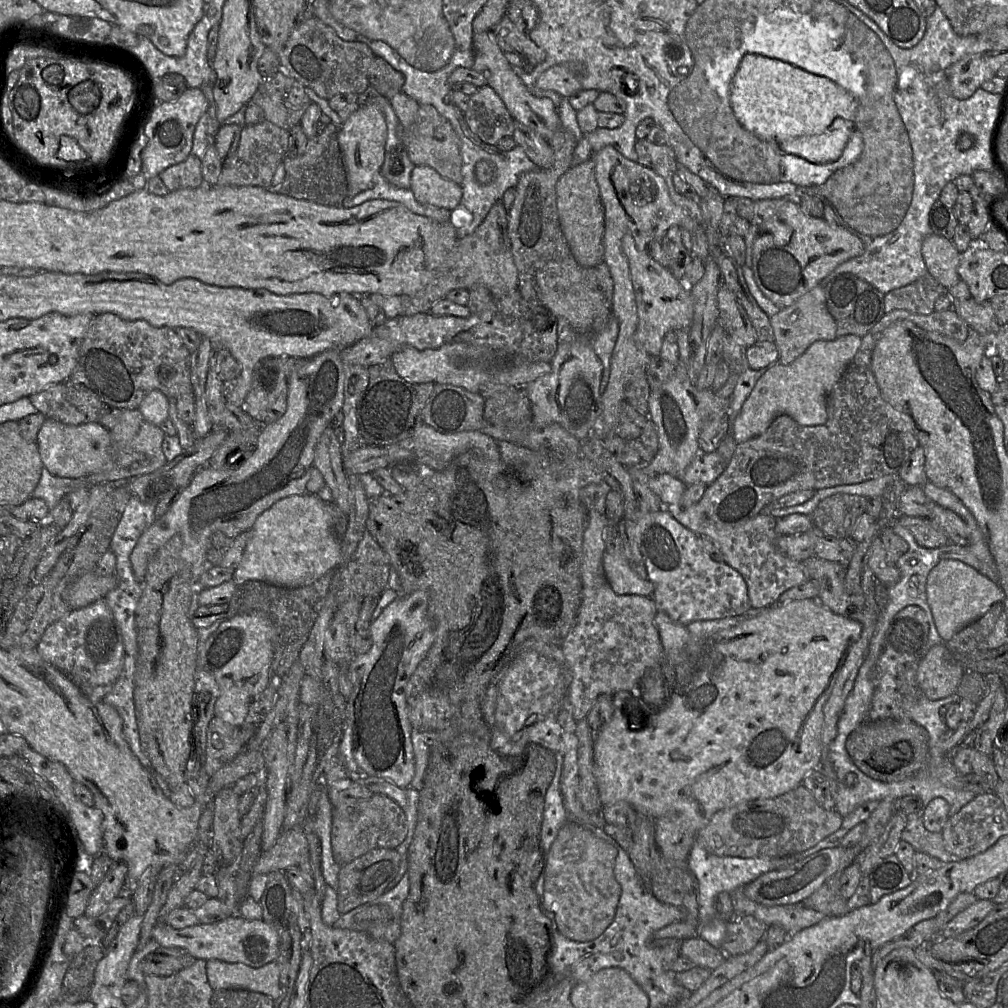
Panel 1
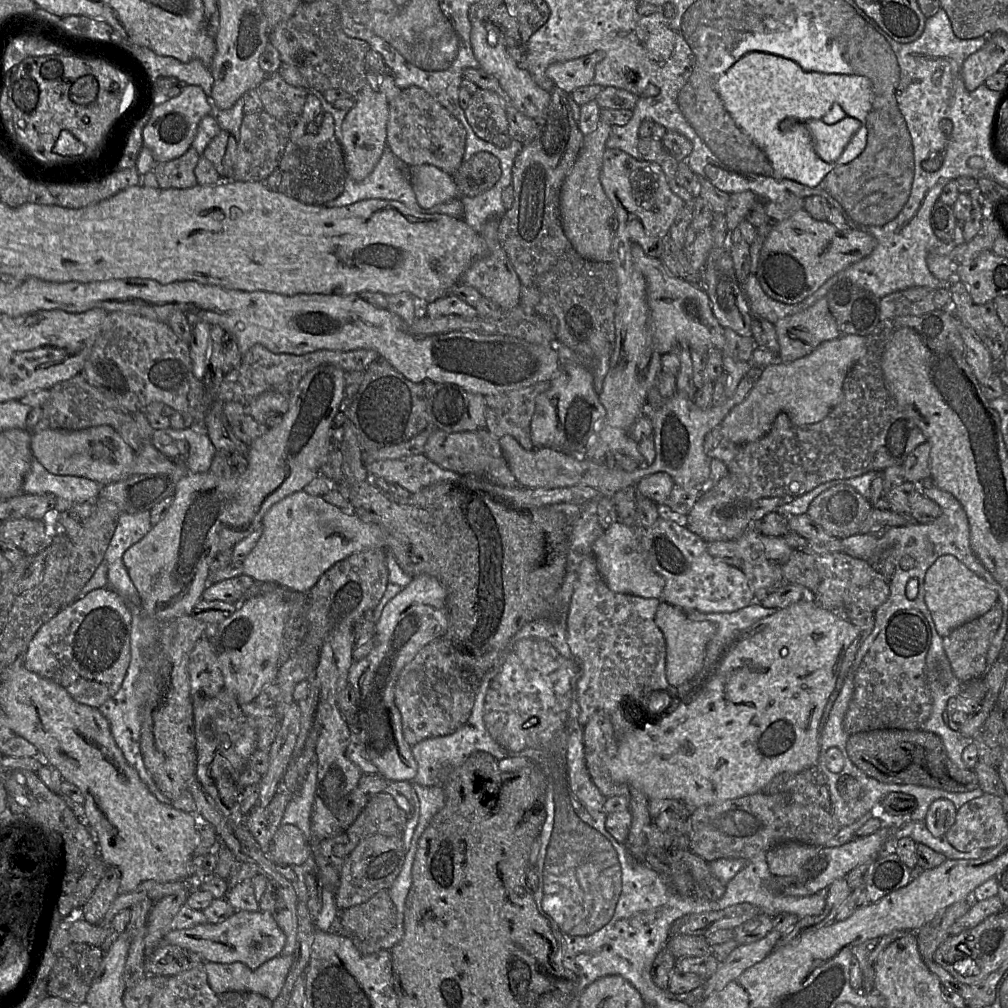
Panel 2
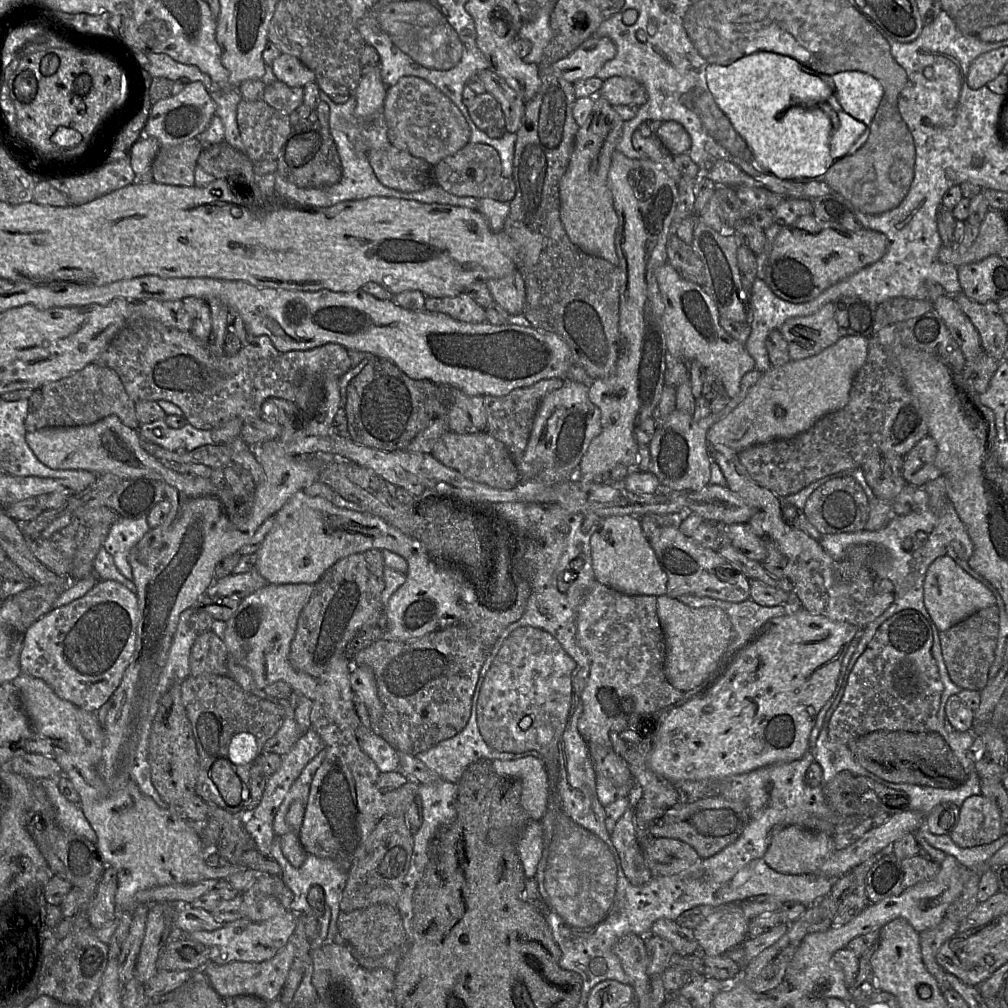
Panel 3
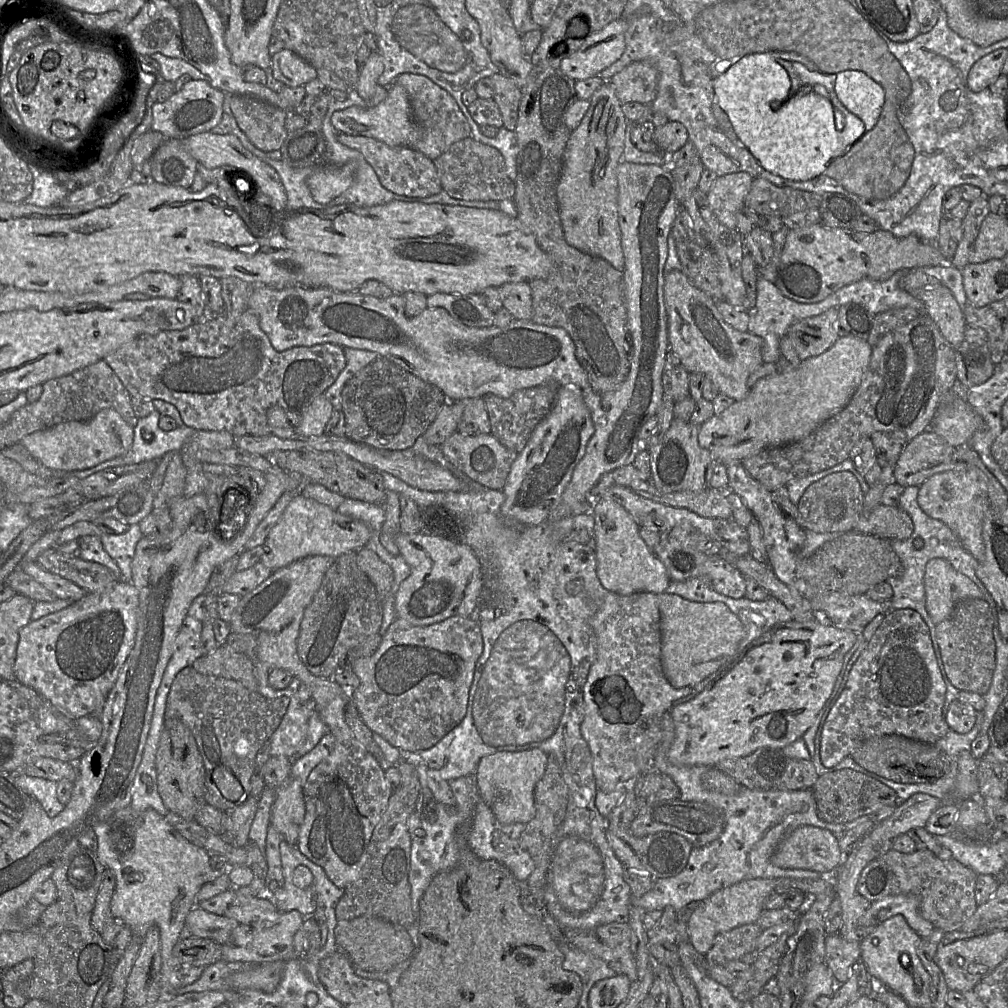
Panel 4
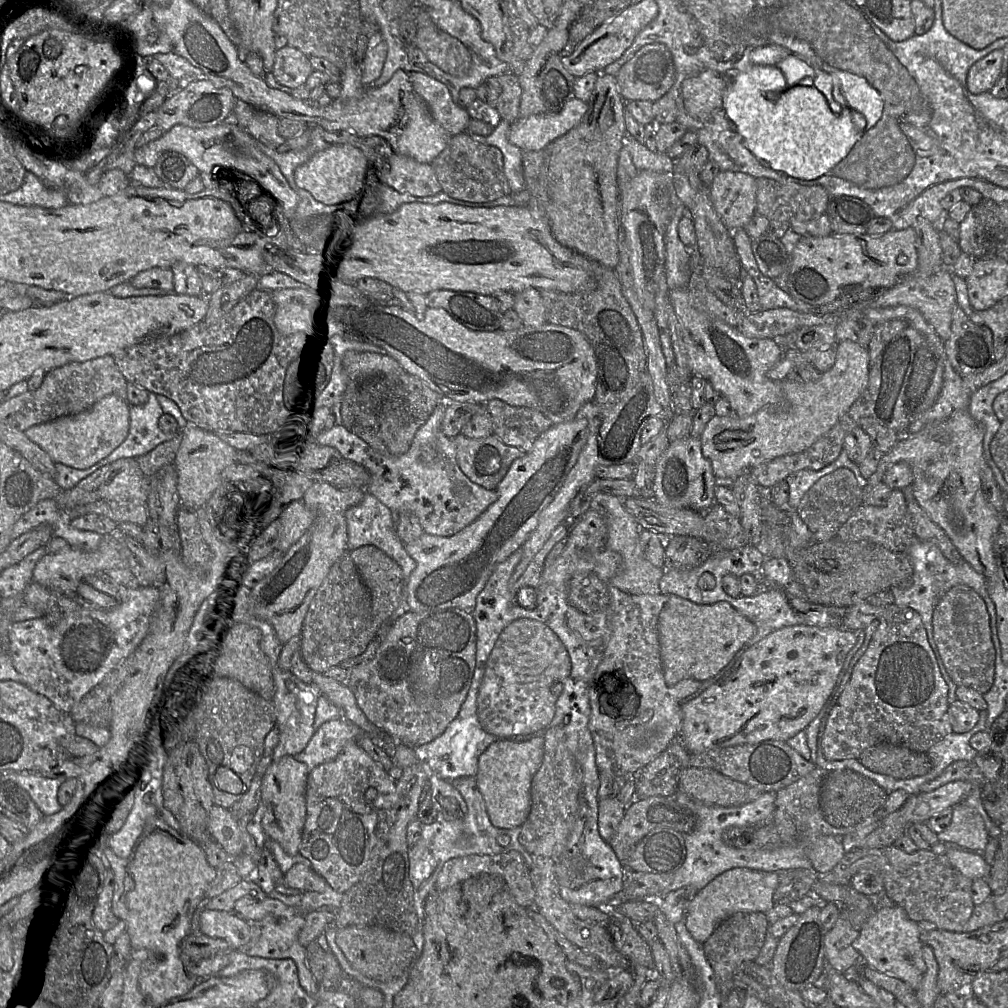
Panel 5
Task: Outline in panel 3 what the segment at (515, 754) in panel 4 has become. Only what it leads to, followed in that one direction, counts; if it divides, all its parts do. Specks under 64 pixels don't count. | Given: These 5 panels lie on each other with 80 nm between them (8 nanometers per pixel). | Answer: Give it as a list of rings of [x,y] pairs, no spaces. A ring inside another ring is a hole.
[[[525,756],[510,760],[495,759],[491,763],[498,775],[521,781],[521,805],[530,820],[540,820],[548,801],[548,775],[543,761],[535,756]]]

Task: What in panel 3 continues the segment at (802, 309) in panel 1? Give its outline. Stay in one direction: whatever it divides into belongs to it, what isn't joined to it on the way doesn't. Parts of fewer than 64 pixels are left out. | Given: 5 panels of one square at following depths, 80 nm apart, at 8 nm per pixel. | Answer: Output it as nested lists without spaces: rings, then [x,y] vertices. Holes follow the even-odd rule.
[[[834,303],[808,316],[786,320],[779,329],[788,344],[791,361],[816,355],[840,338]]]

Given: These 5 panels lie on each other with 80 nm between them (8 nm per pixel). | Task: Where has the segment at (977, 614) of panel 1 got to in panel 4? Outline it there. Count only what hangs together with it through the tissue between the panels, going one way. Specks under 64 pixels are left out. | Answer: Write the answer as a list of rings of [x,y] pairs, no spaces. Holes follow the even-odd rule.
[[[943,558],[931,559],[925,572],[926,607],[935,625],[949,617],[954,606],[966,598],[982,598],[980,588]]]

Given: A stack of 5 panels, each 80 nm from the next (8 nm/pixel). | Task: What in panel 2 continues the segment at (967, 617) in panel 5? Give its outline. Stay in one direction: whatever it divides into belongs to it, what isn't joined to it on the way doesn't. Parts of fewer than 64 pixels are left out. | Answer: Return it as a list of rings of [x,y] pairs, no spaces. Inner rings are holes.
[[[996,602],[984,615],[959,626],[946,637],[943,647],[954,676],[962,683],[984,678],[990,670],[988,650],[1002,619],[1002,605]]]

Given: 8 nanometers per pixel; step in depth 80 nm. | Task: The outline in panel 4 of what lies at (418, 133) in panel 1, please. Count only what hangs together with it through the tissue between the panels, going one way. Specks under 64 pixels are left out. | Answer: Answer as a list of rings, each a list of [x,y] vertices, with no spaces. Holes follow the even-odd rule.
[[[404,73],[395,80],[407,91],[414,120],[422,128],[422,137],[414,145],[415,150],[434,161],[452,144],[471,136],[468,120],[454,98],[426,76]]]

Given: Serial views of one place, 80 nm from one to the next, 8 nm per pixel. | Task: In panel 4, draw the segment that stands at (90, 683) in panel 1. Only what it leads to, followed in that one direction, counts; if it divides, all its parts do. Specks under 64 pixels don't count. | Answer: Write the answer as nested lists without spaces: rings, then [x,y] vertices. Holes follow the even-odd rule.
[[[119,580],[109,589],[89,592],[57,612],[30,621],[20,631],[14,664],[15,678],[72,720],[95,713],[100,717],[106,698],[135,645],[138,608],[138,589],[130,581]]]

